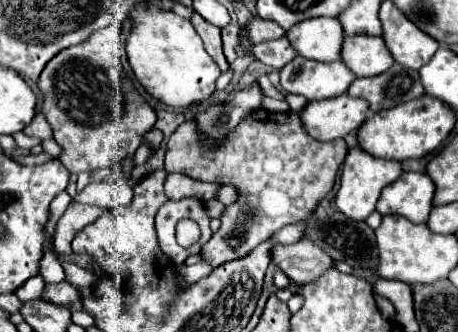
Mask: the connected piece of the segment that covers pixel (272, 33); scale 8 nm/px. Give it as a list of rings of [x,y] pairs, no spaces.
[[[254,17],[250,23],[250,41],[252,43],[264,43],[270,39],[280,39],[284,33],[286,31],[278,23],[272,23],[272,21],[266,21],[260,17]]]

